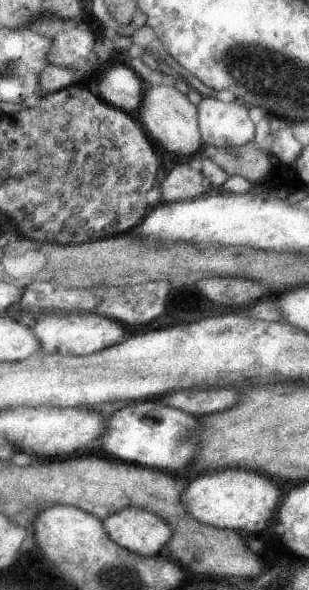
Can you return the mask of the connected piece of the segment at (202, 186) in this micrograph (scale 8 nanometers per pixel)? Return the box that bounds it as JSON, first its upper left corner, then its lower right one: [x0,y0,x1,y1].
[159,164,211,203]

